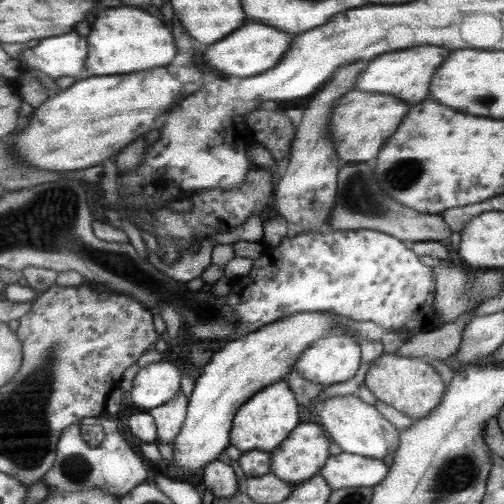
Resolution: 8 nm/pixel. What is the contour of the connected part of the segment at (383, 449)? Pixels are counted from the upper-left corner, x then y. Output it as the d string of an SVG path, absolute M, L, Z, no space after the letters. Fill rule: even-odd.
M357 394L336 396L325 400L316 414L318 414L316 422L325 428L330 438L334 438L334 442L344 452L368 458L384 459L388 452L397 452L396 448L401 444L393 423L389 419L382 418L381 412L360 400Z

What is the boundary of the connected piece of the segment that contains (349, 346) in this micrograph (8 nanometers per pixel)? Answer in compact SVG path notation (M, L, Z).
M346 330L346 334L325 336L322 340L314 342L312 347L302 354L301 360L298 360L295 368L308 381L324 386L336 384L336 382L346 382L346 380L354 378L356 370L360 368L360 346L354 340L354 336L348 334L348 330Z

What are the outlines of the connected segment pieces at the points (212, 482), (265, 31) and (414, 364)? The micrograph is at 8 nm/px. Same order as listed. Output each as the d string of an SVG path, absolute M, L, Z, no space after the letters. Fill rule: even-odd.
M216 459L209 462L204 471L202 474L204 486L212 490L215 498L228 498L238 490L238 478L229 464Z
M250 22L248 26L242 26L242 30L230 34L230 38L224 38L222 42L214 42L212 46L208 46L208 50L204 52L204 62L220 76L256 76L276 67L282 56L288 53L288 48L293 46L290 44L292 38L292 34L286 34L286 31L278 30L277 27Z
M383 352L372 362L365 375L365 385L376 399L404 413L414 422L430 416L441 405L448 388L444 383L432 365L418 360L418 357L401 357L396 352Z

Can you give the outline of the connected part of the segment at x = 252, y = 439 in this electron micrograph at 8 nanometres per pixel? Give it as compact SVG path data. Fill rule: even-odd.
M286 380L274 382L238 409L233 420L232 444L242 452L256 449L271 453L274 449L280 448L281 442L286 441L292 430L300 424L298 412L300 408L296 402L296 394L289 383Z

